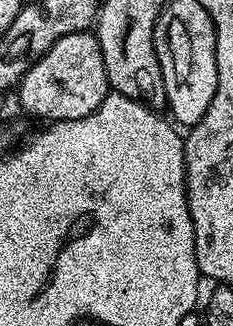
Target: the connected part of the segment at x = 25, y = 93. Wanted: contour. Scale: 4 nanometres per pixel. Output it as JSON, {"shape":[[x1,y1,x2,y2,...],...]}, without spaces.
{"shape":[[86,31,83,33,72,33,71,35,63,35,63,39,59,39,59,43,55,43,46,53,41,56,30,69,25,72,21,80,19,88,16,90,17,97,21,100,21,105,33,117,45,121,41,123,52,123,55,121,70,121,71,119,83,119,87,115,91,115,91,111,95,111,99,107,99,103,103,103,103,99,110,93,109,80,107,79,107,67,103,67,103,51,99,47,99,39,96,32]]}

